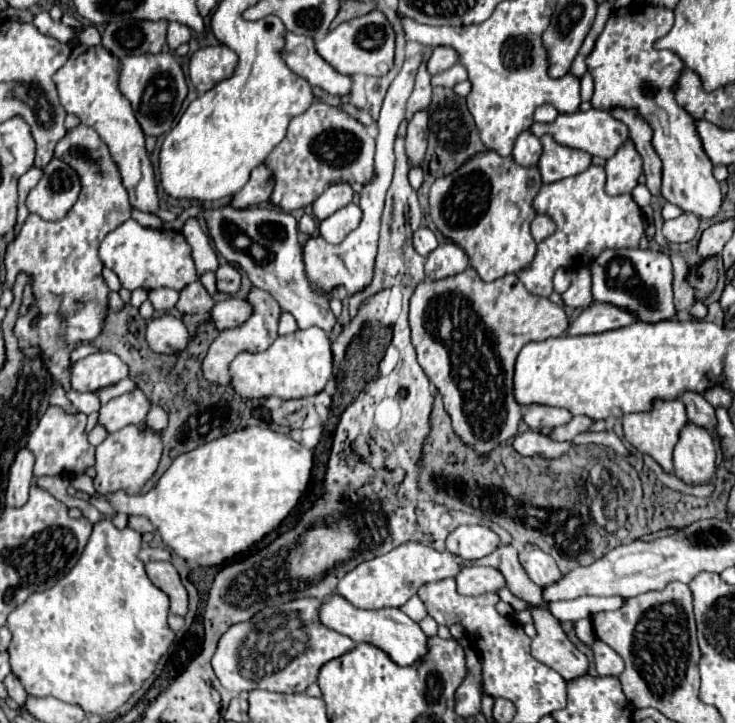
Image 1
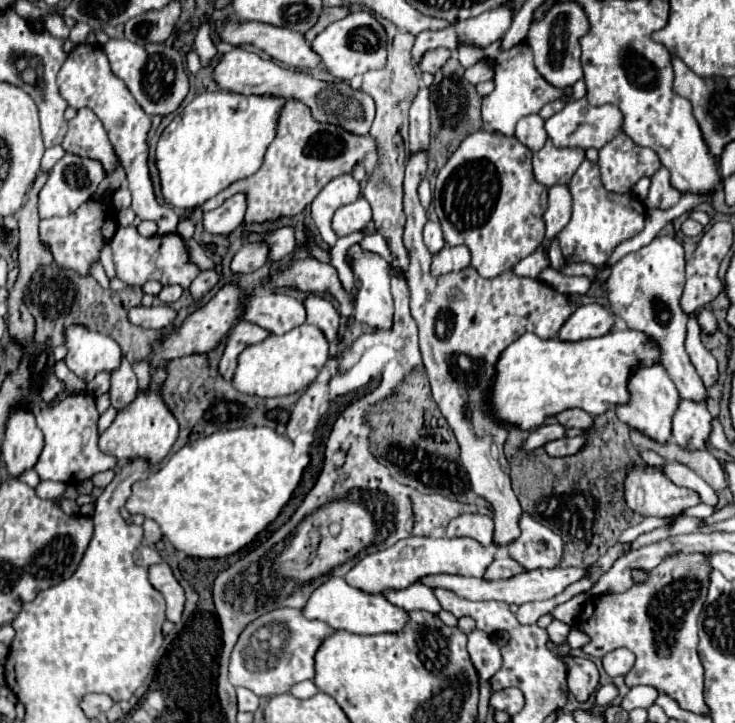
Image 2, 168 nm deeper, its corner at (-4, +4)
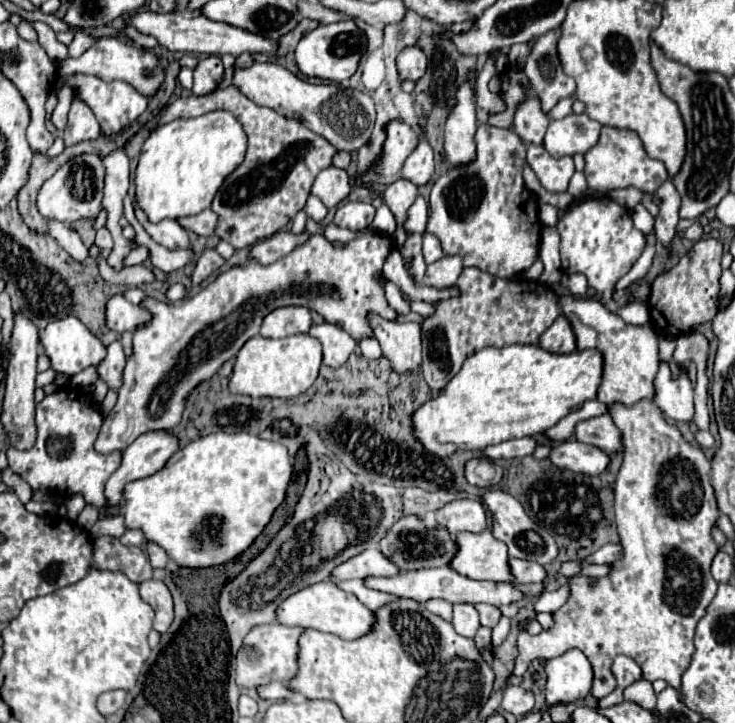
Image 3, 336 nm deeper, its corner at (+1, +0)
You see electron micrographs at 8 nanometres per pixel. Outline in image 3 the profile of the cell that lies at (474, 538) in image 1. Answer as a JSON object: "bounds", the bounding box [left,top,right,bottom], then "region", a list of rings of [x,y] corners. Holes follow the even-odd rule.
{"bounds":[437,499,487,537],"region":[[[457,499],[437,511],[437,523],[455,537],[461,531],[483,533],[487,529],[487,515],[479,501]]]}

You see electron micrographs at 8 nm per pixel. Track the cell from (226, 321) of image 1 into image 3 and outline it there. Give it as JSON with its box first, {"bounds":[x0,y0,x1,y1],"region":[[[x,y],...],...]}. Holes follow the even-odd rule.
{"bounds":[261,307,311,337],"region":[[[279,307],[273,309],[261,325],[261,337],[289,337],[289,335],[297,335],[297,333],[307,333],[309,325],[311,325],[311,315],[307,307]]]}

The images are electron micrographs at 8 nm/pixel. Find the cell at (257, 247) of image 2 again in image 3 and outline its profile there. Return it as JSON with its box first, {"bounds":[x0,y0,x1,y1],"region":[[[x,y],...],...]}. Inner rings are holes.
{"bounds":[249,231,309,265],"region":[[[277,231],[275,235],[271,235],[271,237],[255,243],[251,247],[249,257],[253,257],[261,265],[269,265],[269,263],[285,257],[297,245],[301,245],[301,241],[305,241],[305,237],[309,237],[307,231],[303,231],[301,235],[293,235],[289,231]]]}

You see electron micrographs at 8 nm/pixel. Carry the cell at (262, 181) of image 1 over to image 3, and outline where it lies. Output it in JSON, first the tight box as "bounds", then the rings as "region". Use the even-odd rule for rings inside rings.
{"bounds":[179,209,219,237],"region":[[[205,209],[205,211],[201,211],[201,213],[193,215],[193,217],[183,217],[183,219],[179,219],[181,227],[191,229],[193,233],[197,233],[197,235],[201,235],[201,237],[211,237],[211,235],[215,235],[217,221],[219,221],[219,217],[217,217],[217,213],[213,213],[211,209]]]}

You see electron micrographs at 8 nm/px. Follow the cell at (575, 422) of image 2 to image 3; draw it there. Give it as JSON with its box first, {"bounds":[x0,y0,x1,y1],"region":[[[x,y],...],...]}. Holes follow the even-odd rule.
{"bounds":[575,413,623,453],"region":[[[609,413],[579,421],[575,427],[575,437],[577,437],[577,441],[595,445],[605,453],[615,453],[623,447],[621,445],[621,433],[615,427]]]}

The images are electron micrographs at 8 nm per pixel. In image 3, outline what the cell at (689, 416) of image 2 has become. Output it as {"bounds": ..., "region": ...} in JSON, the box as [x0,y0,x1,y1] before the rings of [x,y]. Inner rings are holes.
{"bounds":[655,363,693,421],"region":[[[661,363],[655,381],[655,403],[673,421],[693,421],[693,387],[687,373],[679,379],[671,379],[669,367]]]}

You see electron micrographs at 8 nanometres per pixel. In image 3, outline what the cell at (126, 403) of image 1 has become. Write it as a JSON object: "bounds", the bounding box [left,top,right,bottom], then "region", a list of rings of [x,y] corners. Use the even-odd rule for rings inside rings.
{"bounds":[97,341,125,391],"region":[[[119,341],[111,343],[107,347],[107,357],[105,361],[101,361],[101,365],[97,367],[97,373],[99,373],[99,379],[103,379],[109,389],[113,391],[119,391],[121,385],[123,385],[123,369],[125,369],[125,355],[123,355],[123,347]]]}

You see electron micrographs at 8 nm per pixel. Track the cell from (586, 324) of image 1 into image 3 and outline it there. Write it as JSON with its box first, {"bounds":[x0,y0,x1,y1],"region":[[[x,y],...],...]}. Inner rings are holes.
{"bounds":[539,315,577,353],"region":[[[561,315],[543,335],[539,341],[539,347],[551,353],[573,353],[577,351],[577,341],[573,327],[569,325],[569,319]]]}

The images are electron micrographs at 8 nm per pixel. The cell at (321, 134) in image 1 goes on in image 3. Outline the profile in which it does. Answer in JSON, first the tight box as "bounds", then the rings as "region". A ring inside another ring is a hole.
{"bounds":[159,85,337,249],"region":[[[233,85],[215,89],[209,95],[191,95],[169,103],[159,125],[179,117],[197,117],[215,109],[231,111],[249,135],[245,161],[225,179],[225,185],[221,185],[211,205],[211,209],[219,215],[217,229],[245,229],[245,237],[229,237],[229,243],[235,249],[243,249],[283,229],[305,207],[315,177],[319,171],[333,165],[337,149],[327,139],[307,129],[301,121],[287,119],[269,107],[255,105]]]}

